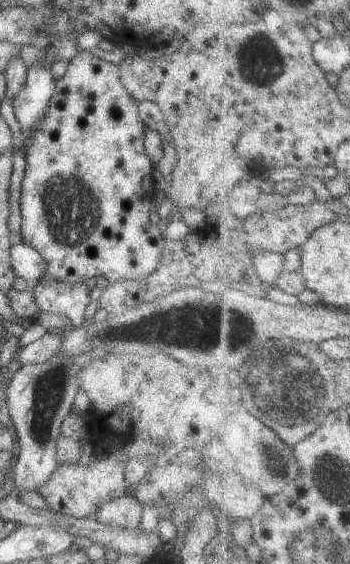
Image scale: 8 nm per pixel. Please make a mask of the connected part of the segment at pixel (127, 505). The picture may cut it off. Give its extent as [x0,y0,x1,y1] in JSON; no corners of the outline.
[93,494,143,529]

